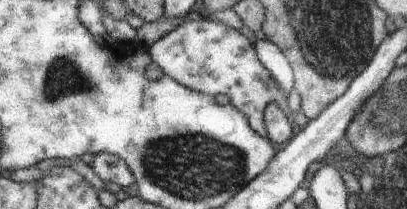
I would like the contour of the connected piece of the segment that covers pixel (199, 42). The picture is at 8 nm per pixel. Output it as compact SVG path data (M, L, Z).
M202 19L196 22L186 21L180 28L162 38L150 48L154 61L166 75L172 75L186 87L216 97L225 94L230 104L242 111L248 118L254 131L264 139L269 139L265 126L265 110L270 102L278 103L287 116L290 113L286 96L280 91L276 82L270 77L268 70L260 63L257 53L250 42L238 32L232 36L230 48L218 48L216 40L220 40L220 32L216 30L235 30L220 21Z

